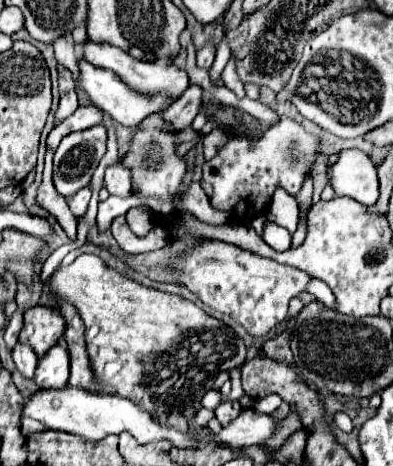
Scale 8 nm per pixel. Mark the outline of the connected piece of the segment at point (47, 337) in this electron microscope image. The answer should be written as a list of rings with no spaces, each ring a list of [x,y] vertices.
[[[37,305],[25,311],[25,325],[19,333],[19,341],[35,349],[37,357],[43,357],[65,333],[67,321],[55,307]]]

